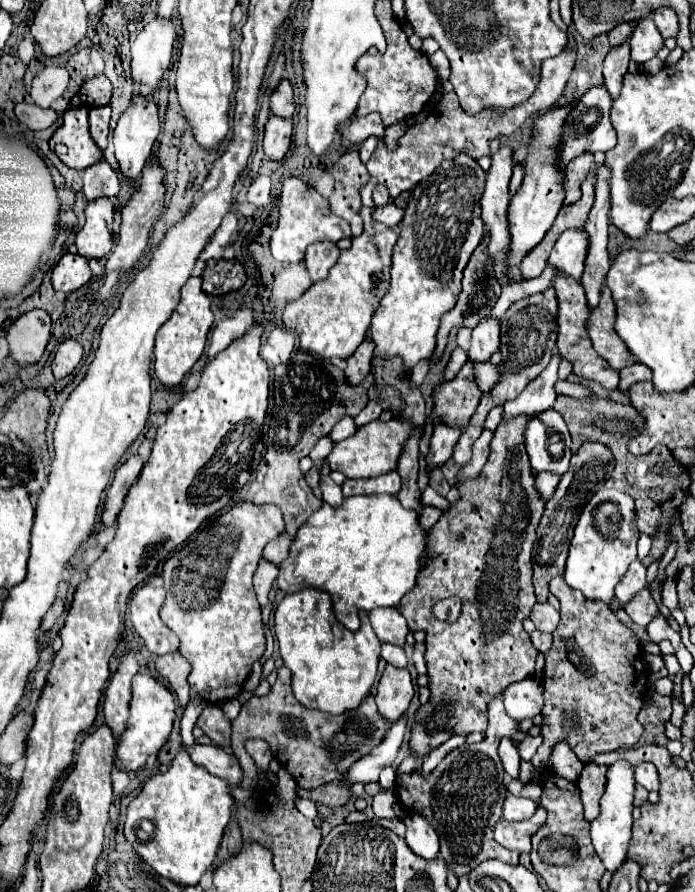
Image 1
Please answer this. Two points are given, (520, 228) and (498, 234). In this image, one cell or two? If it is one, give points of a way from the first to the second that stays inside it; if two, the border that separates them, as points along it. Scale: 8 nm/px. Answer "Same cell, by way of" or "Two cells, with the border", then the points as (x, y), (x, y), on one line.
Two cells, with the border (510, 282), (510, 279), (508, 279), (507, 258), (508, 247), (511, 245), (510, 230), (508, 229), (508, 209), (511, 196)

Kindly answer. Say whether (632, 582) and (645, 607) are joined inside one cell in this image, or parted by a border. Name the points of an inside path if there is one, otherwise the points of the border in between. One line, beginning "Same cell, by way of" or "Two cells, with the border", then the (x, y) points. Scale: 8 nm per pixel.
Two cells, with the border (624, 609), (639, 592), (642, 592), (649, 586)

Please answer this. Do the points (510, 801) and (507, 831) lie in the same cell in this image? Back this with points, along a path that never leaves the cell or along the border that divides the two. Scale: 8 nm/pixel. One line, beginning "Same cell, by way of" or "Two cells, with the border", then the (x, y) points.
Two cells, with the border (502, 819), (508, 820), (509, 822), (520, 822), (523, 820), (528, 820), (538, 810), (538, 807)

